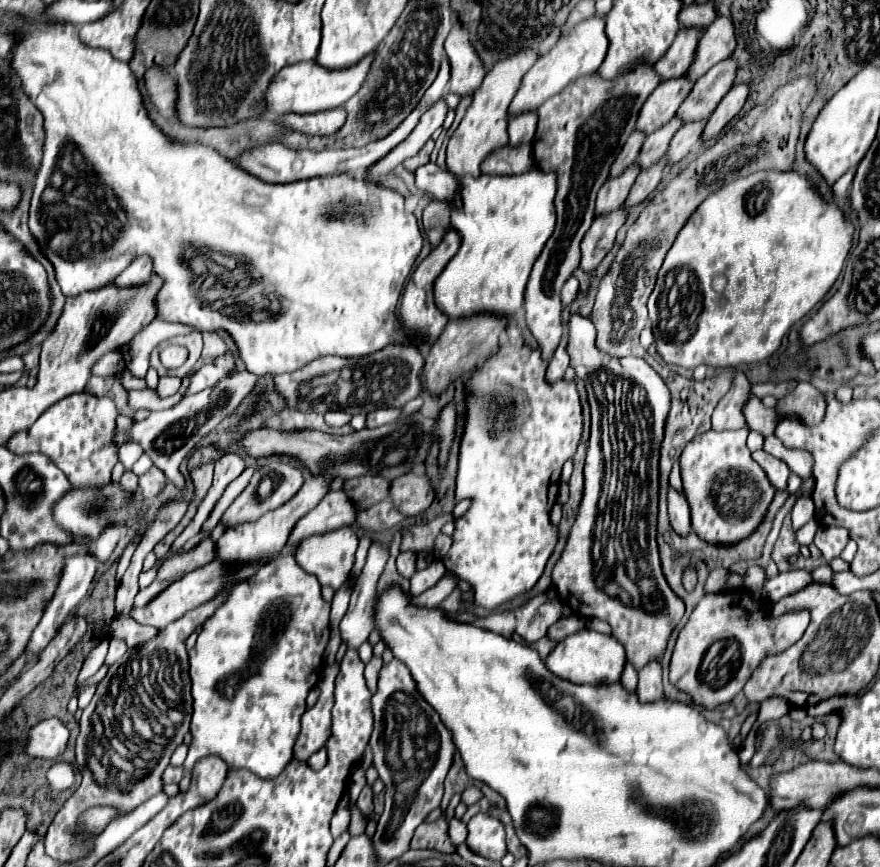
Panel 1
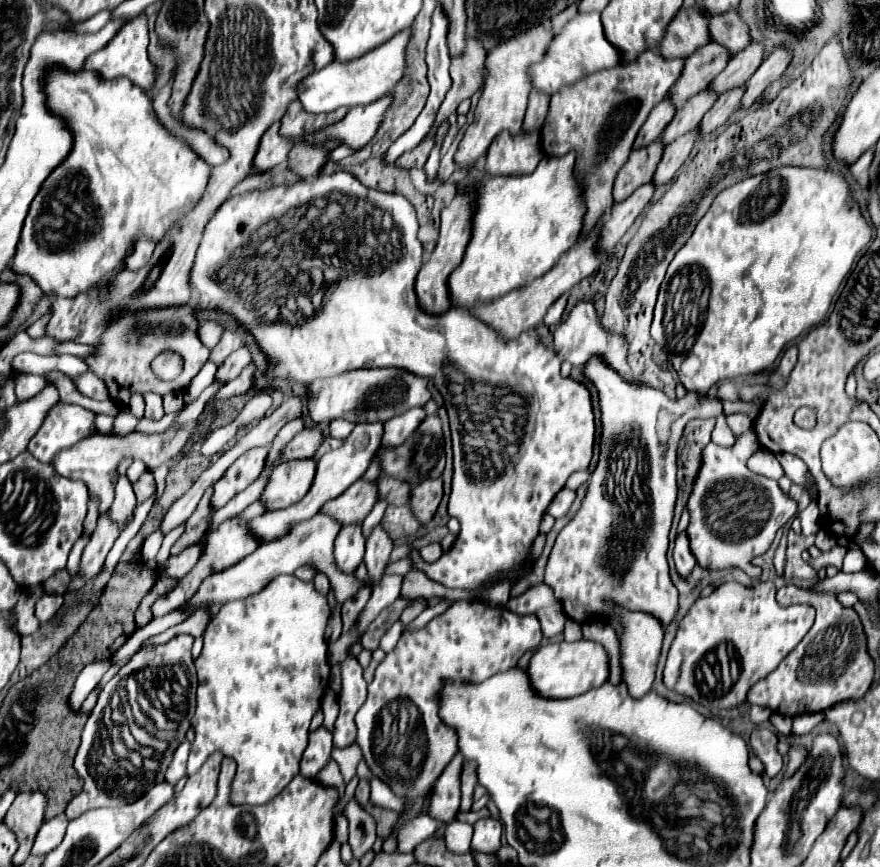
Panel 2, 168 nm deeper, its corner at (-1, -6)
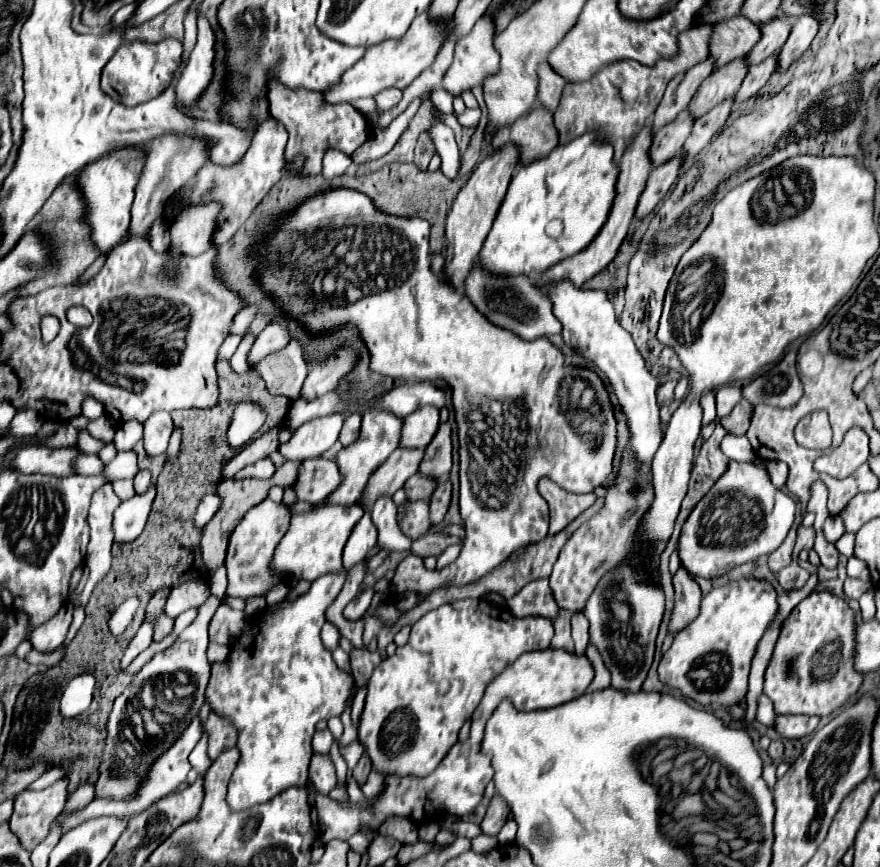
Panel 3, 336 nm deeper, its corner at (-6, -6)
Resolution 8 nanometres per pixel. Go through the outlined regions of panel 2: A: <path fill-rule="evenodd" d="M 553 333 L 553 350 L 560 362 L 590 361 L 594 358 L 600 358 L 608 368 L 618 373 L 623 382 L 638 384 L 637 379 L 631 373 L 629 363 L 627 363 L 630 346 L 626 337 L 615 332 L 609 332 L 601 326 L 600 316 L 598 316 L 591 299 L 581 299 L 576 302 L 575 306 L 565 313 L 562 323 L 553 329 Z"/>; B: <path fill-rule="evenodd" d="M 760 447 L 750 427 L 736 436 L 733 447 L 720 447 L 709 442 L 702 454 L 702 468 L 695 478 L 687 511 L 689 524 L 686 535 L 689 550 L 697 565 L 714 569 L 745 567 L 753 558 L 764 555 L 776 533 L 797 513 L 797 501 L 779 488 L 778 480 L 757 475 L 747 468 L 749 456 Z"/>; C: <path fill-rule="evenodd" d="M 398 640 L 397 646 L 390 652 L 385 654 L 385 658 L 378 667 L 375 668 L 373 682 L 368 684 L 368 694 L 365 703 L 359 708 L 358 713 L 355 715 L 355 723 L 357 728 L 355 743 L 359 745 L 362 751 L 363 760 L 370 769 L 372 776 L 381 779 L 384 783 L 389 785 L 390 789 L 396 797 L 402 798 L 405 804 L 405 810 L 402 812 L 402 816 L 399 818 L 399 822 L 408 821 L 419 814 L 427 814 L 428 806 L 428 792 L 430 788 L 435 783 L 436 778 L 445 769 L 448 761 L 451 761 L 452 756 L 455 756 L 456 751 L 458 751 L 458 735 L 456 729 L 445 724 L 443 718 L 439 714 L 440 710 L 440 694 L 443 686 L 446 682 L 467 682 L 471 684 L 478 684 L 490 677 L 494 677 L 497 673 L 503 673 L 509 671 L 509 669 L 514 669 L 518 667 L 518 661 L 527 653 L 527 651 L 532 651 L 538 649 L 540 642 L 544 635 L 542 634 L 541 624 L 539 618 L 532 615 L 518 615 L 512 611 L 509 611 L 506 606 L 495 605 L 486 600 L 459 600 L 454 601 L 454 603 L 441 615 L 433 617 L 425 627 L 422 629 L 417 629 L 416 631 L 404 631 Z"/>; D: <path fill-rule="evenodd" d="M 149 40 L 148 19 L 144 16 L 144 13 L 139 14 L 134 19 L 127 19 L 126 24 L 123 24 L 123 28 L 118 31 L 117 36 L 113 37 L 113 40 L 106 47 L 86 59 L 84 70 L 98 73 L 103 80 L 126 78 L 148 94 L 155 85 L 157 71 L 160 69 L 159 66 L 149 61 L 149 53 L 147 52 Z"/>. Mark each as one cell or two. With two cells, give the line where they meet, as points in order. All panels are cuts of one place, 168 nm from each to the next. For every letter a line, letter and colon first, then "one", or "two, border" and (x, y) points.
A: one
B: one
C: one
D: one

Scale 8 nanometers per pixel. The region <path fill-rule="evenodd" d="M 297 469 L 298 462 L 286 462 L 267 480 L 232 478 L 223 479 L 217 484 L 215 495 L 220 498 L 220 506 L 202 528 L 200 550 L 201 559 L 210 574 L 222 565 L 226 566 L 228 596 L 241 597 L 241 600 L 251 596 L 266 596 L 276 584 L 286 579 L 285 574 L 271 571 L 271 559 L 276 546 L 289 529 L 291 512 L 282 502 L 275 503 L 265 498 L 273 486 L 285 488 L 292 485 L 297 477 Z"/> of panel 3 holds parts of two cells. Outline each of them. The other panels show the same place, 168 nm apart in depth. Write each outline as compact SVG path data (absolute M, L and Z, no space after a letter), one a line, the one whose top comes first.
M286 462L280 469L275 470L273 477L267 480L255 478L235 480L232 478L219 481L215 489L215 495L220 498L219 509L210 520L207 520L202 528L200 537L201 559L204 565L206 565L205 567L210 571L210 574L224 565L232 530L238 525L245 513L248 512L251 507L254 507L254 505L265 501L269 489L273 486L285 488L286 486L292 485L297 477L297 469L299 469L298 462Z
M271 500L261 501L245 513L232 530L228 542L224 563L228 574L228 596L241 597L241 600L251 596L266 596L276 584L286 579L285 574L279 575L271 571L271 559L276 546L289 529L290 517L291 512L287 506Z

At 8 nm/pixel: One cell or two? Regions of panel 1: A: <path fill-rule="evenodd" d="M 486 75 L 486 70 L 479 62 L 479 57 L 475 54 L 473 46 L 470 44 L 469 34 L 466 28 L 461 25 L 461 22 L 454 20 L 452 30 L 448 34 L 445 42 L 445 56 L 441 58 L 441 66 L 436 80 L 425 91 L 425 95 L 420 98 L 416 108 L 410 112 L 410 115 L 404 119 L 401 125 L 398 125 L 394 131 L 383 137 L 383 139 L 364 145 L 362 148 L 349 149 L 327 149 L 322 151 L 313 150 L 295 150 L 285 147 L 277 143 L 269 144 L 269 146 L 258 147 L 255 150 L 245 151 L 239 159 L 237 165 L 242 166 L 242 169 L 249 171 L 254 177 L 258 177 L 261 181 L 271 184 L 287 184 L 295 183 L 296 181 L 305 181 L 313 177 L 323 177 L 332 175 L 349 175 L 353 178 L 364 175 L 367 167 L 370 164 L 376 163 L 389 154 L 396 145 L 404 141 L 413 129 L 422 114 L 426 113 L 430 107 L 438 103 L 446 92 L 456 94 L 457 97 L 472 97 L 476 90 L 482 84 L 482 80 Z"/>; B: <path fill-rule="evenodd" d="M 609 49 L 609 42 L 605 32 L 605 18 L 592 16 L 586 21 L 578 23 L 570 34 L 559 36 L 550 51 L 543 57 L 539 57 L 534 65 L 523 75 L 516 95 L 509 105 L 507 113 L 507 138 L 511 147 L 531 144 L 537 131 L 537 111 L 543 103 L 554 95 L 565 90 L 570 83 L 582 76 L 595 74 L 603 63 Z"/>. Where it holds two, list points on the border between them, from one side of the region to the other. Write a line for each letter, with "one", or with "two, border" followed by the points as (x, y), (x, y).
A: two, border (446, 55), (450, 67), (450, 76), (446, 84), (448, 90)
B: two, border (536, 112), (522, 112), (508, 121)

